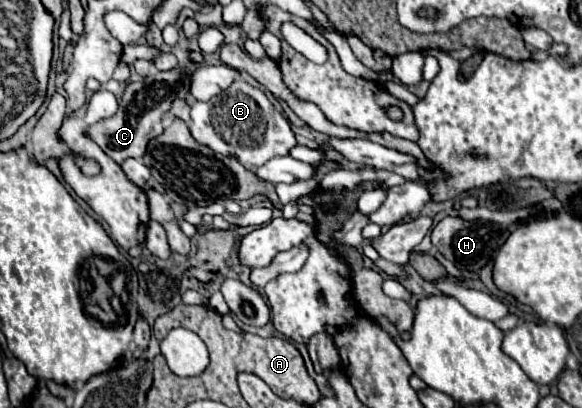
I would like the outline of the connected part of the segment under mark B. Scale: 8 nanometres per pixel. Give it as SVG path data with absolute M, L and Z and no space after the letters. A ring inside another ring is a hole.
M236 79L224 93L208 103L196 101L192 105L192 135L198 143L216 153L236 157L242 165L264 165L276 155L288 155L298 145L288 119L270 103L264 91L252 87L244 79Z

